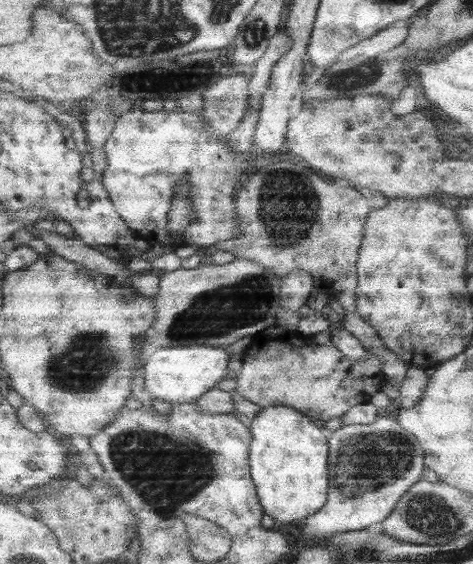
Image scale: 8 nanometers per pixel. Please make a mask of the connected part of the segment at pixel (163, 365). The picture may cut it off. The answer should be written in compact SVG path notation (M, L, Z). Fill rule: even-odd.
M193 345L162 347L147 358L145 389L152 397L178 404L194 404L231 373L231 354L220 346Z

